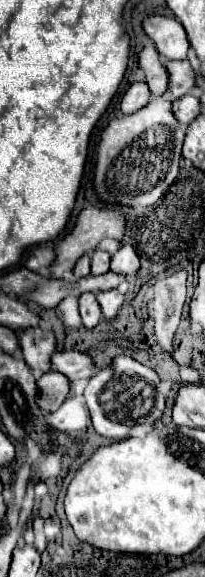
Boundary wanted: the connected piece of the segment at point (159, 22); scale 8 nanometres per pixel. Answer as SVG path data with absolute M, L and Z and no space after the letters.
M148 16L144 22L144 32L154 40L158 52L168 60L184 60L188 56L188 38L182 24L176 18Z

